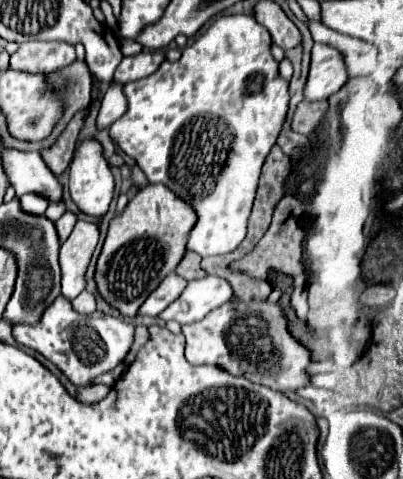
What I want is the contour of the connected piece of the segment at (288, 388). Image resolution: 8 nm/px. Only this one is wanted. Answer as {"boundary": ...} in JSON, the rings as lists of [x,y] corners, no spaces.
{"boundary":[[[239,300],[237,308],[227,302],[211,310],[203,320],[185,324],[183,334],[187,338],[185,356],[189,364],[215,364],[233,376],[245,376],[279,392],[295,392],[311,384],[307,374],[311,352],[291,336],[283,308],[269,300]]]}

